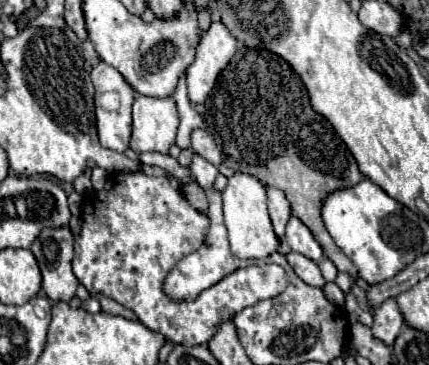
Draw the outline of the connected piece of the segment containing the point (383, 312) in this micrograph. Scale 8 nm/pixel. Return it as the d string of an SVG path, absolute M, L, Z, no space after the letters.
M387 299L379 309L375 309L375 321L371 327L371 333L375 339L379 339L381 343L385 343L387 347L393 345L393 341L397 339L401 327L405 325L401 311L397 309L395 299Z

